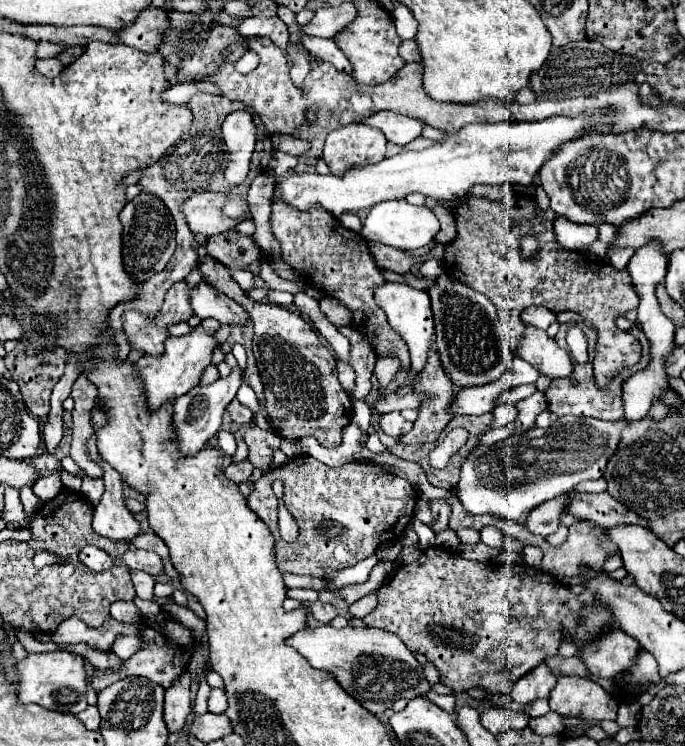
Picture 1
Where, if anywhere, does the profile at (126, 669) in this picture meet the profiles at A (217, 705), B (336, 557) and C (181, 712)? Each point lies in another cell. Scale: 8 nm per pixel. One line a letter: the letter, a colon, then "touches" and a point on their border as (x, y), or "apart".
A: apart
B: apart
C: touches (176, 679)

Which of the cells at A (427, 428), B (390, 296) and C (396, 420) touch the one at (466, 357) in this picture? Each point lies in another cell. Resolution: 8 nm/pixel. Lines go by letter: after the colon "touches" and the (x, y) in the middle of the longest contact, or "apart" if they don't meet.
A: touches (443, 366)
B: touches (432, 316)
C: apart

